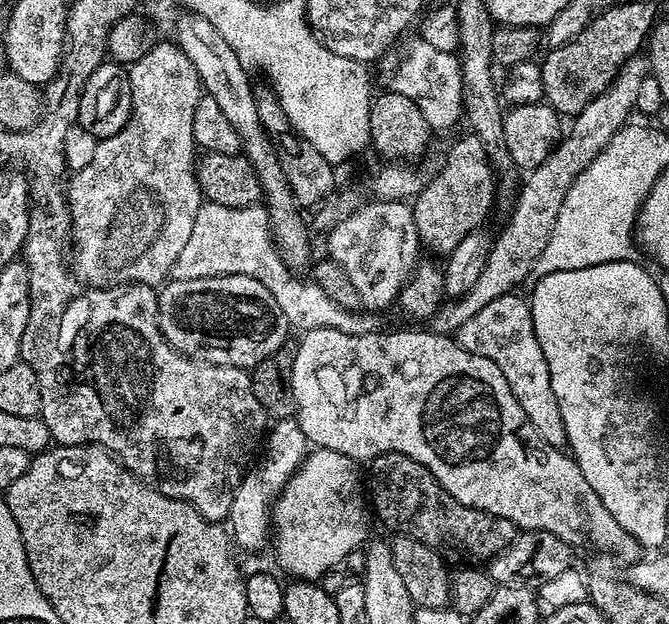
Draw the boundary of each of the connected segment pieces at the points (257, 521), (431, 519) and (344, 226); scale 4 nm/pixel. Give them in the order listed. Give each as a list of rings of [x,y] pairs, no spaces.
[[[295,419],[275,421],[271,425],[270,435],[263,441],[262,452],[263,448],[264,460],[258,461],[259,459],[257,459],[255,461],[255,464],[257,463],[256,469],[254,469],[254,464],[251,471],[240,481],[236,487],[234,502],[232,503],[230,536],[239,547],[241,544],[248,552],[258,551],[267,540],[269,543],[269,535],[268,538],[264,535],[264,524],[265,528],[271,525],[272,505],[275,504],[280,491],[287,486],[288,478],[297,472],[300,465],[304,463],[304,457],[310,451],[308,439],[302,434],[302,430],[298,427]]]
[[[387,452],[386,454],[382,454],[381,456],[376,456],[372,461],[370,461],[370,468],[372,468],[372,488],[370,484],[370,508],[374,513],[376,512],[376,516],[381,520],[382,523],[385,524],[388,528],[396,528],[395,530],[399,535],[409,536],[410,538],[414,538],[418,542],[422,542],[426,546],[430,546],[436,552],[440,553],[441,556],[444,557],[445,561],[453,562],[452,560],[460,560],[456,562],[463,562],[468,566],[476,566],[481,562],[480,560],[492,560],[495,561],[499,558],[505,551],[507,551],[508,547],[516,541],[516,537],[518,535],[518,529],[514,522],[510,522],[506,518],[502,518],[501,516],[495,516],[494,514],[490,514],[489,512],[483,512],[482,510],[478,510],[477,508],[471,508],[470,506],[462,506],[462,502],[458,502],[453,498],[453,496],[447,492],[447,490],[438,483],[438,481],[434,478],[434,474],[430,474],[430,470],[426,470],[426,466],[422,466],[418,463],[414,458],[410,458],[406,454],[398,454],[397,452]]]
[[[376,200],[371,203],[361,203],[356,211],[330,229],[326,236],[327,255],[338,262],[342,270],[346,270],[365,309],[391,309],[396,303],[396,296],[409,279],[410,266],[415,265],[418,260],[415,250],[408,248],[408,244],[419,245],[421,239],[414,226],[414,214],[405,201]]]

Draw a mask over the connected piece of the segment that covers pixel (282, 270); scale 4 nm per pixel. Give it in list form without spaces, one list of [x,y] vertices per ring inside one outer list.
[[[207,202],[201,203],[200,209],[198,210],[198,218],[194,218],[194,230],[190,230],[190,242],[186,242],[186,247],[182,249],[182,254],[178,254],[178,262],[174,262],[172,271],[170,273],[171,279],[173,280],[197,280],[203,276],[249,276],[254,278],[258,282],[262,282],[262,286],[266,286],[266,290],[270,290],[270,294],[274,298],[274,302],[279,306],[281,314],[284,319],[288,321],[289,325],[293,329],[300,328],[304,332],[309,332],[315,328],[337,328],[342,330],[346,334],[370,334],[371,332],[377,331],[378,324],[371,311],[361,310],[358,312],[351,312],[338,306],[336,302],[333,302],[331,298],[326,298],[326,290],[322,290],[320,285],[315,282],[307,282],[303,284],[300,280],[295,280],[293,269],[288,267],[288,263],[285,262],[280,256],[279,250],[276,248],[276,241],[272,238],[272,227],[268,225],[268,210],[267,207],[261,206],[259,203],[252,204],[249,208],[235,208],[234,206],[218,206],[217,204],[209,204]]]

